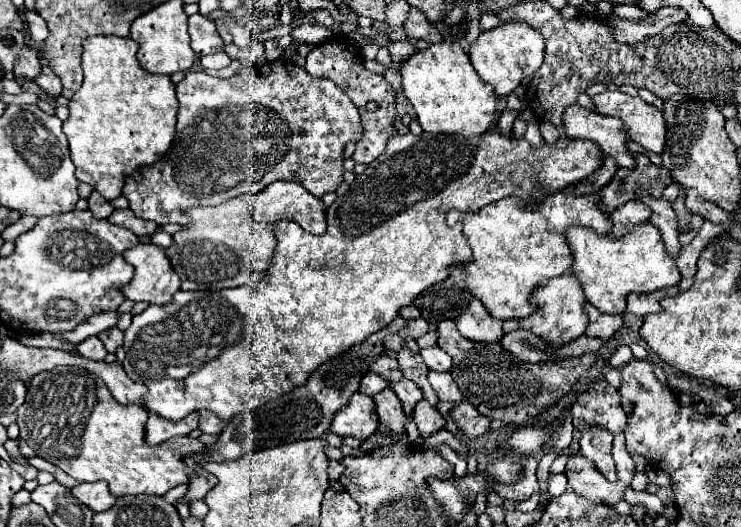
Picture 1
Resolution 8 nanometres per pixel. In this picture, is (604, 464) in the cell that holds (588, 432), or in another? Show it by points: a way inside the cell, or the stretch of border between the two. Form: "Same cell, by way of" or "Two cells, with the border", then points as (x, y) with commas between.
Same cell, by way of (586, 447)

